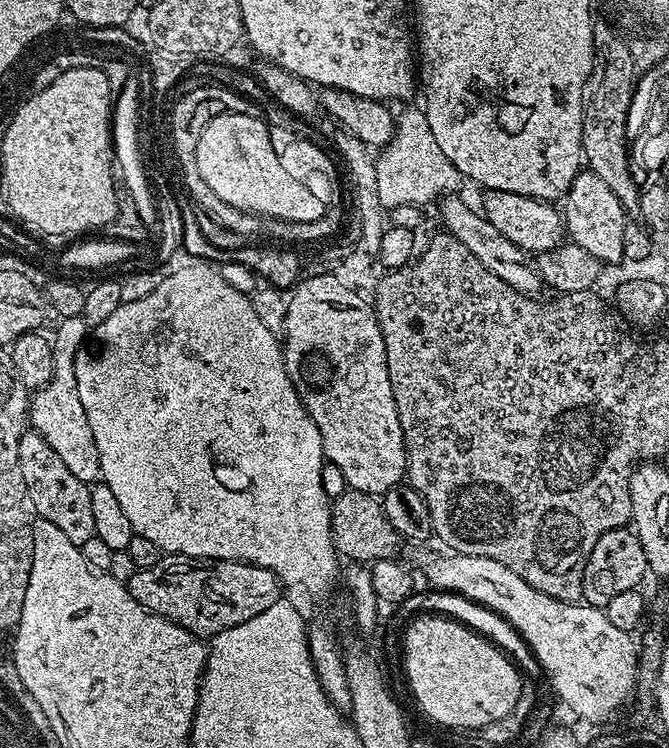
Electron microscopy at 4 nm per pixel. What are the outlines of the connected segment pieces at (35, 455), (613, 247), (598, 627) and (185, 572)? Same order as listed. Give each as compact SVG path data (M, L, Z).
M25 430L20 436L18 446L18 458L22 470L22 481L26 484L26 494L34 504L39 519L46 522L54 522L70 542L77 546L82 542L90 542L90 538L96 535L94 530L94 513L90 507L90 487L78 482L70 469L54 454L53 448L46 443L37 432Z
M581 170L577 174L570 190L562 197L562 219L567 239L571 243L582 246L582 250L594 254L594 258L598 258L601 265L608 266L624 260L622 238L626 213L622 202L614 198L610 186L606 186L606 182L598 178L598 174L587 170Z
M444 554L448 556L428 556L421 562L420 568L424 571L424 576L429 580L431 587L436 590L443 590L445 592L455 592L457 596L465 596L467 600L473 600L475 604L483 604L491 612L501 616L502 619L507 620L516 633L528 643L528 649L532 651L533 656L536 657L536 663L548 675L548 680L552 683L554 691L560 695L560 700L572 712L577 712L584 720L600 720L599 722L607 721L610 716L614 715L620 707L628 700L628 695L635 690L638 685L638 644L634 639L633 633L626 630L618 630L618 626L612 625L606 618L604 609L595 608L593 604L586 604L583 602L565 602L554 598L550 594L542 594L542 590L534 590L534 586L530 586L530 582L526 582L522 578L518 578L518 574L514 574L514 570L510 570L506 566L502 566L502 562L494 562L494 558L482 558L481 556L461 556L459 554Z
M164 554L157 564L142 568L127 582L127 590L146 610L182 626L201 638L211 638L238 622L246 622L281 603L282 585L270 570L237 560L198 560Z

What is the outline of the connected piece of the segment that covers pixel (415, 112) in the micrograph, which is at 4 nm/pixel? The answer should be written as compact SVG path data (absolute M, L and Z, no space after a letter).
M405 105L404 110L397 111L391 140L386 147L379 149L375 157L378 198L386 210L394 206L435 203L447 195L457 193L462 183L460 171L439 149L423 109L414 105Z

